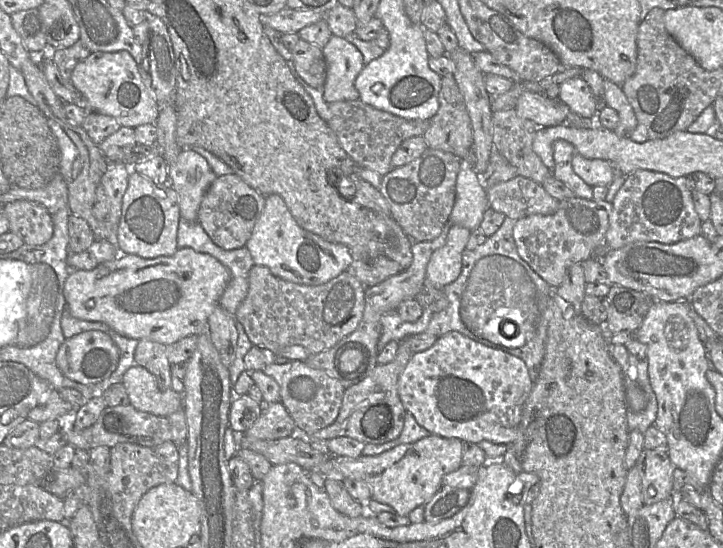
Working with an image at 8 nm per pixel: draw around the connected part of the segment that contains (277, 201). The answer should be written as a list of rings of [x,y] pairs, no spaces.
[[[276,194],[265,197],[265,207],[245,244],[253,262],[267,267],[283,280],[309,286],[321,285],[349,269],[352,255],[347,246],[332,243],[301,228],[283,199]]]

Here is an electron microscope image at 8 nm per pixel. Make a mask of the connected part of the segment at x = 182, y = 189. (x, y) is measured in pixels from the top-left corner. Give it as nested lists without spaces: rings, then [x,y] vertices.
[[[190,148],[181,149],[176,160],[169,164],[168,184],[178,195],[180,216],[197,221],[201,200],[217,178],[207,161]]]

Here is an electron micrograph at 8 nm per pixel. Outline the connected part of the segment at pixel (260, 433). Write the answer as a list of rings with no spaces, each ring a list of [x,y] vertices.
[[[281,401],[264,405],[259,418],[246,431],[248,436],[262,440],[276,440],[297,433],[295,422]]]

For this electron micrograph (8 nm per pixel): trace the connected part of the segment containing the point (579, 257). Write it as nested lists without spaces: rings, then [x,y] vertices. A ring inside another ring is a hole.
[[[572,197],[559,202],[559,207],[550,215],[530,215],[519,220],[513,227],[513,239],[519,256],[553,289],[563,281],[568,269],[575,263],[591,258],[594,249],[605,242],[609,228],[612,203],[605,200]]]

